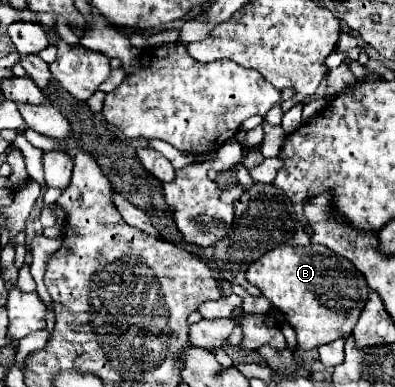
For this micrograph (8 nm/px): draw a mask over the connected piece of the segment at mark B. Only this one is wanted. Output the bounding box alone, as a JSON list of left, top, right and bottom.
[246,245,368,351]

